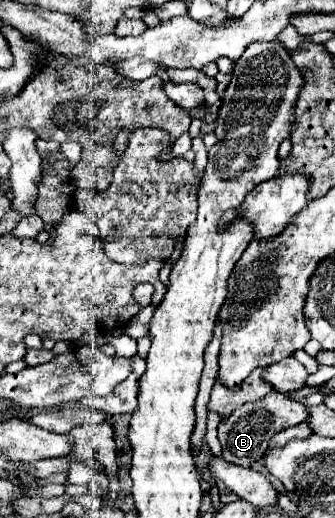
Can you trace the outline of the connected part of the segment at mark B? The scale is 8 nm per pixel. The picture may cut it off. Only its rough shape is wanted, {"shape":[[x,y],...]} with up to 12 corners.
{"shape":[[267,393],[219,421],[223,457],[249,467],[305,405]]}

